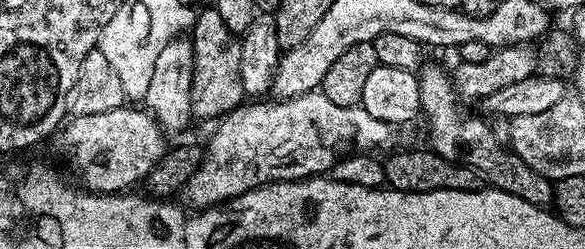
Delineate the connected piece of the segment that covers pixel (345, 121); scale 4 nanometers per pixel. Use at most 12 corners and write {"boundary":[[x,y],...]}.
{"boundary":[[322,92],[240,105],[187,181],[195,208],[323,176],[396,127]]}

